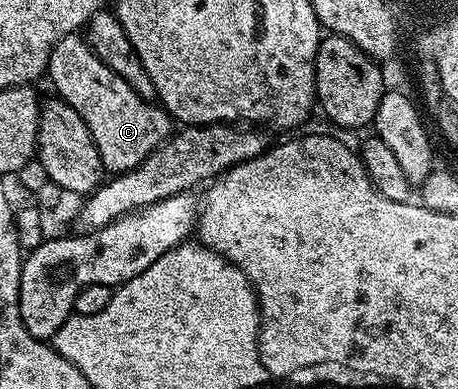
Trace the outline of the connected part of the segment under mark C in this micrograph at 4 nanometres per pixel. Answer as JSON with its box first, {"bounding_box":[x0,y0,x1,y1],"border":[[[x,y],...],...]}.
{"bounding_box":[47,33,174,175],"border":[[[80,33],[66,34],[51,48],[47,78],[57,89],[54,90],[56,97],[71,104],[71,108],[83,116],[99,150],[101,165],[110,175],[122,174],[143,164],[143,160],[174,133],[174,119],[160,105],[139,97],[123,76],[111,72]]]}

